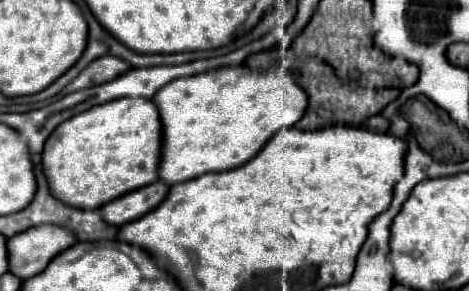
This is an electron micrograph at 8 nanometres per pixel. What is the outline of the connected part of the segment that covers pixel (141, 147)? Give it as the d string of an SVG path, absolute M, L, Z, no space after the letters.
M117 98L117 102L93 106L57 126L45 142L41 160L53 198L73 208L95 210L127 192L153 184L159 154L161 122L155 104L145 98Z

